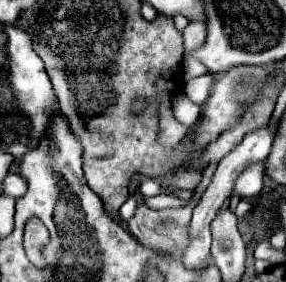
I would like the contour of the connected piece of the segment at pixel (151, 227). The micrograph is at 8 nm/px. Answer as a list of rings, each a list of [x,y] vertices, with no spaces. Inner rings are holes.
[[[189,202],[179,208],[151,210],[139,204],[135,216],[127,220],[127,230],[147,248],[157,248],[171,254],[173,260],[181,260],[181,252],[187,246],[187,224],[197,202]]]

